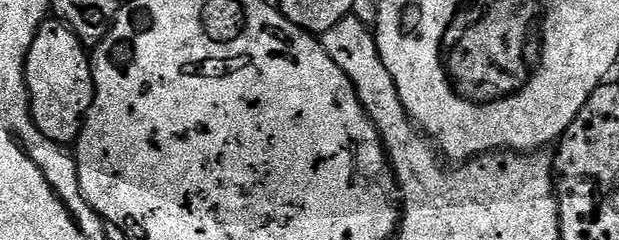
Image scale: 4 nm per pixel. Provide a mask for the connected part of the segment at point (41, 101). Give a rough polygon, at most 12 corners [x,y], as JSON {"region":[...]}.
{"region":[[45,20],[24,62],[32,122],[65,147],[92,108],[89,50]]}

